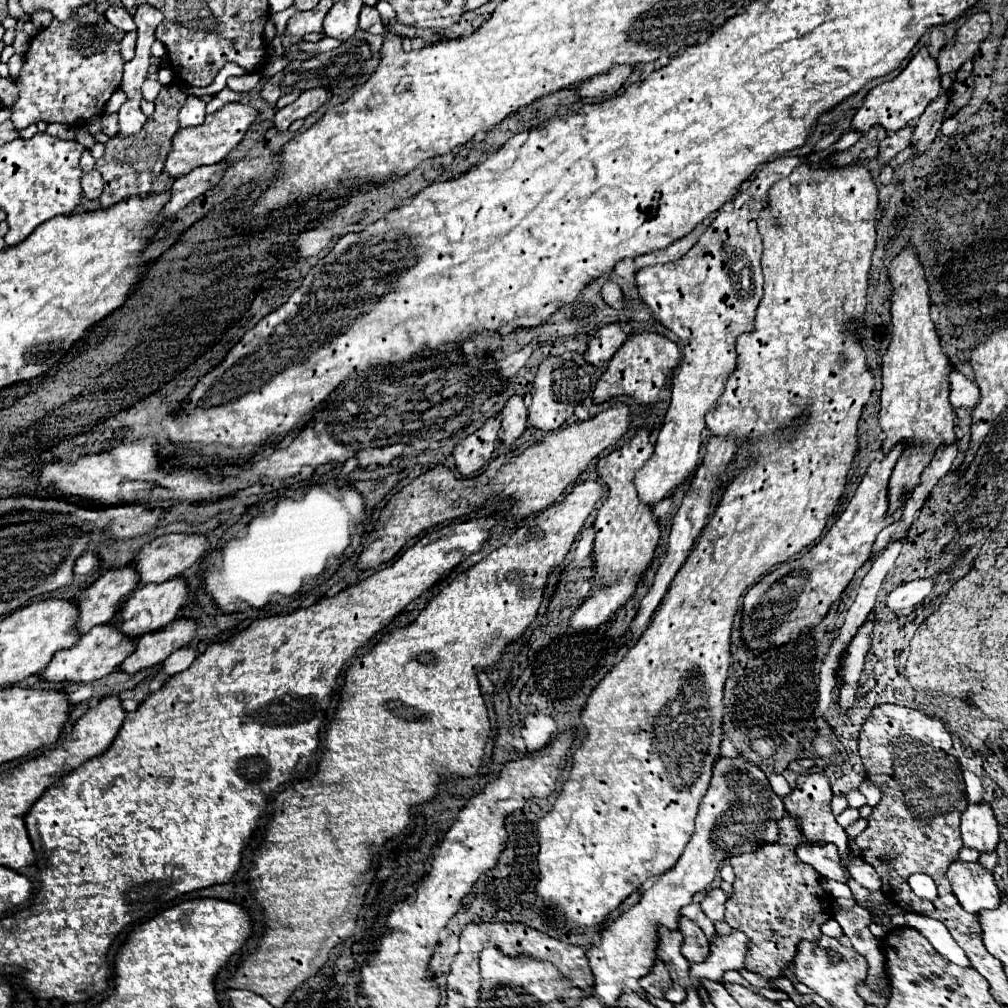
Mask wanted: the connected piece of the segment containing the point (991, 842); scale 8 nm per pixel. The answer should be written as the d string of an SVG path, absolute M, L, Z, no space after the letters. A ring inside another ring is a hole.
M987 802L969 804L961 814L963 846L979 852L991 852L999 844L999 824Z

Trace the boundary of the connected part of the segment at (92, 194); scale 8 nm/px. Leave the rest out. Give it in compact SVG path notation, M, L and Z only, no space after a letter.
M97 170L85 174L83 180L81 180L81 184L83 184L83 196L87 200L95 200L103 192L103 178L101 178L101 174Z

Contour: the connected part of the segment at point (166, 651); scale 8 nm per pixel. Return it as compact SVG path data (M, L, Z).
M177 618L167 626L141 636L135 642L133 654L119 666L119 670L127 674L135 674L143 668L161 664L171 652L189 644L191 638L195 636L195 630L197 630L197 624L193 620Z

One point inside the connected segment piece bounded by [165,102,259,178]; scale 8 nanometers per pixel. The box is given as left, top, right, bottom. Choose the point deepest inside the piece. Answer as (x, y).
(210, 143)

